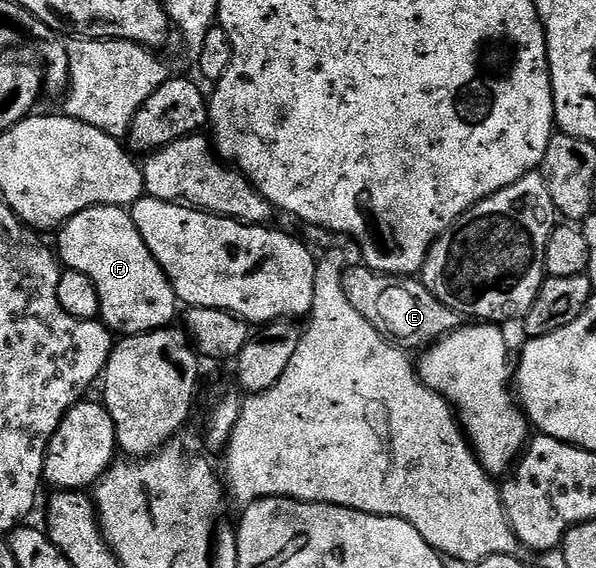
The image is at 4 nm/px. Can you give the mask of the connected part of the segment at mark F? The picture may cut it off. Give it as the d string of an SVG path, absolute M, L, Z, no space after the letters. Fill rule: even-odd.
M86 208L66 220L58 235L59 262L67 270L90 277L100 302L99 318L109 331L120 337L140 335L160 331L173 322L178 308L176 291L125 208Z

